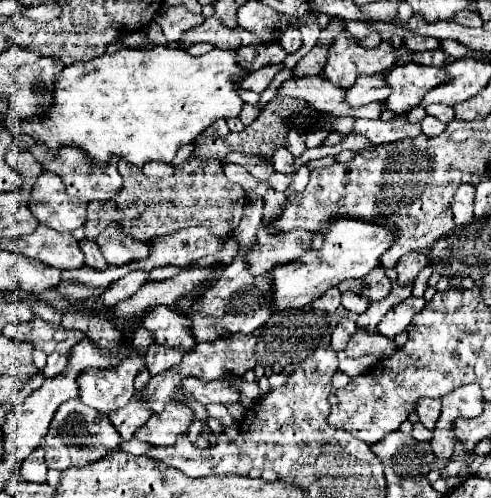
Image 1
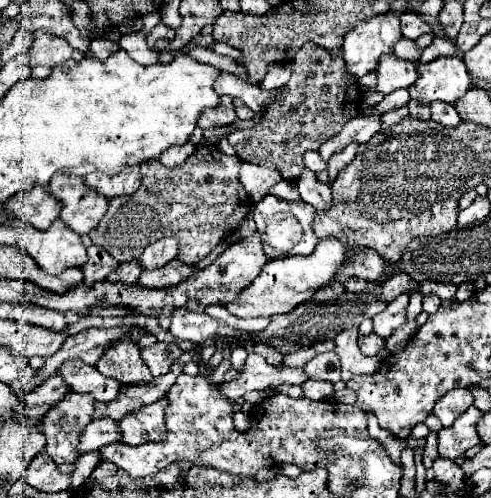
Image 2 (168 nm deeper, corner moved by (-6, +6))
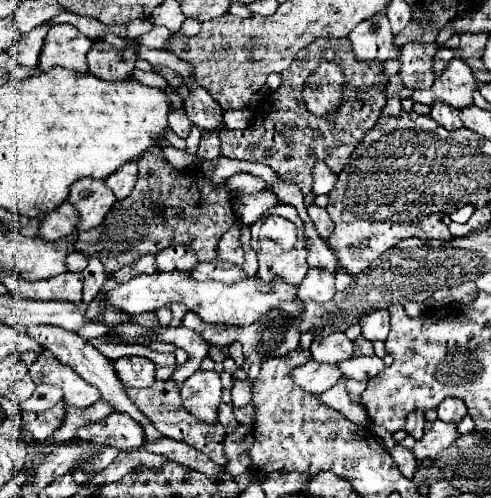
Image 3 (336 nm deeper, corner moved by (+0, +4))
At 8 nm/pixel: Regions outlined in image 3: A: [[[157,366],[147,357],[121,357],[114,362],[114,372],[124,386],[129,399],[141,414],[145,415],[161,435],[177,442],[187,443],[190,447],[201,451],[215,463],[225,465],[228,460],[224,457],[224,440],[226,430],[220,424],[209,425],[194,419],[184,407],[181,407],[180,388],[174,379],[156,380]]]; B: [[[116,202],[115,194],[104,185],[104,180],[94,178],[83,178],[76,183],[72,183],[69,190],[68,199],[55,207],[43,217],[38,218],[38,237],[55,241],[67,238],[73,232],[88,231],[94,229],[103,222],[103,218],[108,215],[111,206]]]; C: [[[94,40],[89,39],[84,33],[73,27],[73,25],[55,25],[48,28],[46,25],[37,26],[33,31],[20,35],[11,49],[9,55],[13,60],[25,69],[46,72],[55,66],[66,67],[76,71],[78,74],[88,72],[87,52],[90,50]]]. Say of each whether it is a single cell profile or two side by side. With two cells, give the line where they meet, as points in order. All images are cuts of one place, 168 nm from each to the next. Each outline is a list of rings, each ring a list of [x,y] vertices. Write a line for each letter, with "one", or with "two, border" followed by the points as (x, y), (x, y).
A: two, border (156, 380), (148, 387), (124, 386)
B: two, border (65, 200), (75, 209), (77, 214), (74, 231)
C: two, border (48, 28), (38, 54), (36, 69)

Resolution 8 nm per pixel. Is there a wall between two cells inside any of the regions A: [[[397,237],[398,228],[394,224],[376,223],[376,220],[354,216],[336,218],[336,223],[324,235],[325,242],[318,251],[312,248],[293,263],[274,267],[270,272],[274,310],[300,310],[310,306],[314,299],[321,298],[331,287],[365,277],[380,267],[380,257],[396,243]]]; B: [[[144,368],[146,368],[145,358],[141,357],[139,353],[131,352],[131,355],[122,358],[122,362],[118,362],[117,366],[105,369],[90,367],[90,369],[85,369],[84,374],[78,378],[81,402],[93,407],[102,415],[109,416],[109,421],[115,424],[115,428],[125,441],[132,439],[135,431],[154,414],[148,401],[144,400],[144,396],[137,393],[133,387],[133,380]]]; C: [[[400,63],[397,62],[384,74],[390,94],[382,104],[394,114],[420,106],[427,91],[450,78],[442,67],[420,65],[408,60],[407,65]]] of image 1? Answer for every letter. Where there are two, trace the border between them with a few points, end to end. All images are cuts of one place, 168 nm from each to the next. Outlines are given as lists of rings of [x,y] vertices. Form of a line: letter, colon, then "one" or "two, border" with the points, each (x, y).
A: one
B: two, border (137, 393), (123, 406), (116, 408), (107, 415)
C: one

